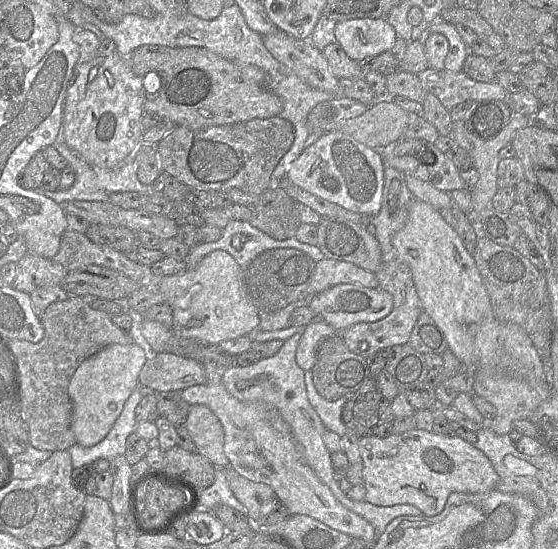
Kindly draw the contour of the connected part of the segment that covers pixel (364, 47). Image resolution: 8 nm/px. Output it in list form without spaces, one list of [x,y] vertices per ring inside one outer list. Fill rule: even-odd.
[[[385,19],[340,21],[334,33],[342,49],[355,61],[390,51],[397,39],[394,28]]]

